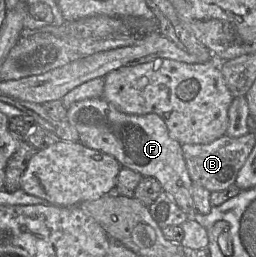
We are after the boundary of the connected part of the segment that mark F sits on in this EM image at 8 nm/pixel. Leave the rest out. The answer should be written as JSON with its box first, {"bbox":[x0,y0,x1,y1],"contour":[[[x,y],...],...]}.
{"bbox":[66,97,198,219],"contour":[[[101,97],[74,103],[67,109],[66,120],[76,128],[79,142],[84,146],[113,156],[122,167],[138,172],[143,177],[157,179],[163,191],[188,215],[188,219],[198,213],[192,198],[193,182],[182,144],[170,136],[165,122],[157,114],[126,114]]]}

